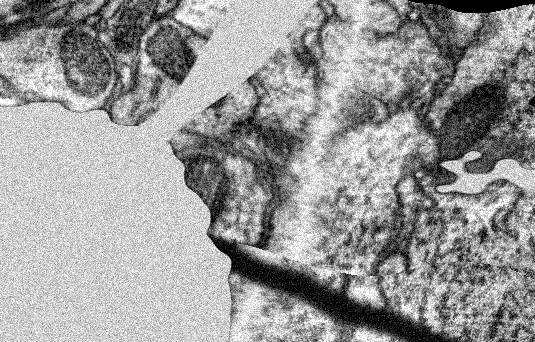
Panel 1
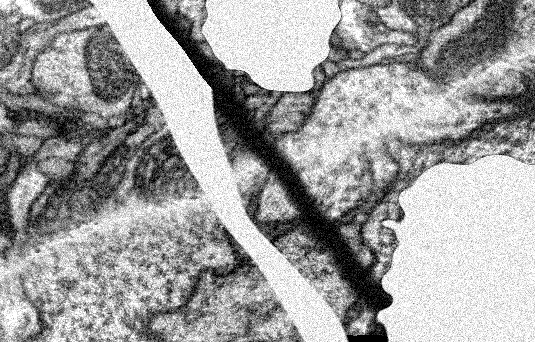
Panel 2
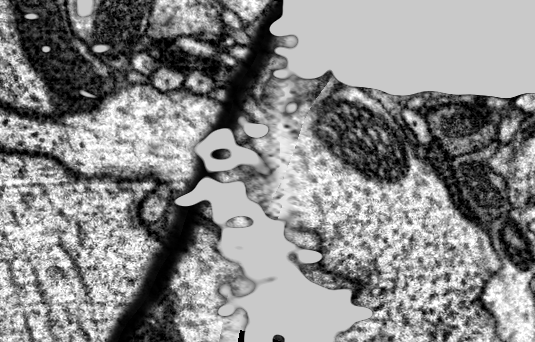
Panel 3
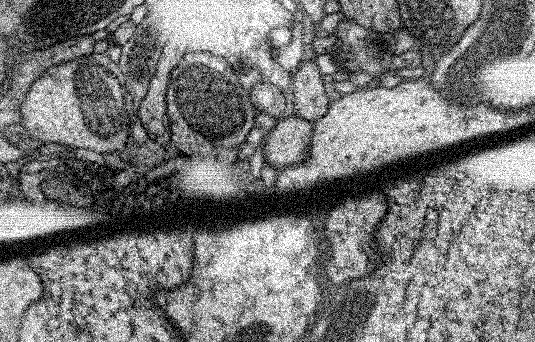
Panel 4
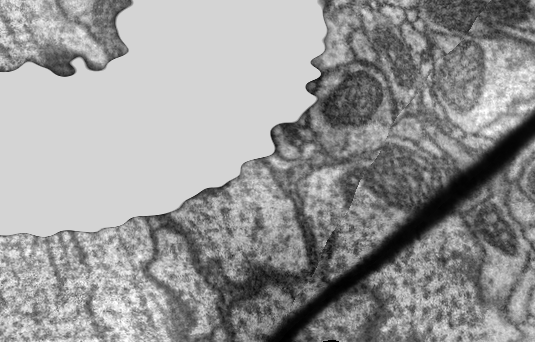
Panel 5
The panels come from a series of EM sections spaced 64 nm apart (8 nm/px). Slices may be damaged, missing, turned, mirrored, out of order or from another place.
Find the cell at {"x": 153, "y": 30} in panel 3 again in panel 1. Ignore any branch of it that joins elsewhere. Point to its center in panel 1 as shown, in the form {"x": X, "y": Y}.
{"x": 379, "y": 18}

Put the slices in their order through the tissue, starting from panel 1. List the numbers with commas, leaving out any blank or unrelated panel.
1, 5, 2, 4, 3

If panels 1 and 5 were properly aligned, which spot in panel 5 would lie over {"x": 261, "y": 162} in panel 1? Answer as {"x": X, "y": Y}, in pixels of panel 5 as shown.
{"x": 302, "y": 165}

